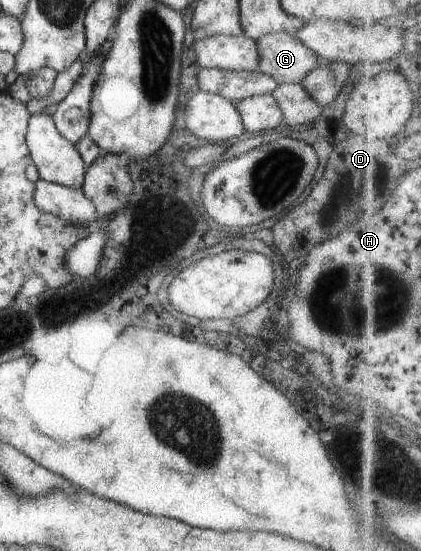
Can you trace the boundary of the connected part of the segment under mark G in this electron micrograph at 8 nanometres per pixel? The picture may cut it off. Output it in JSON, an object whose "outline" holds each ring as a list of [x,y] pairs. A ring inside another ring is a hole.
{"outline":[[[286,33],[264,34],[255,42],[258,52],[257,73],[265,74],[278,83],[299,83],[306,72],[321,63],[320,57]]]}

